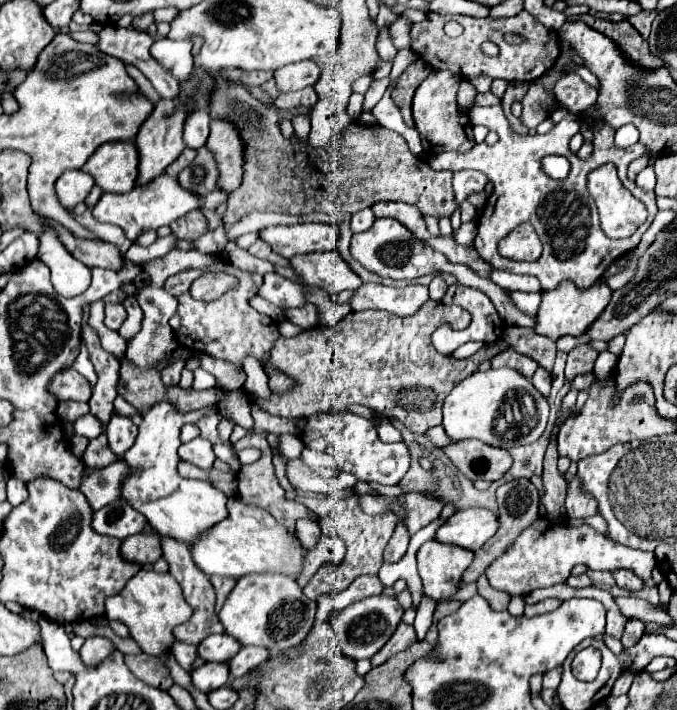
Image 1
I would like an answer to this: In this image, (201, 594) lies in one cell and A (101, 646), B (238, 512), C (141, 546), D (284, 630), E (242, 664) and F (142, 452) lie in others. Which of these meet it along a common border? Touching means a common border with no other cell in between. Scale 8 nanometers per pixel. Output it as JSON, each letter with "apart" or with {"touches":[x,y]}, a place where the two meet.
{"A":"apart","B":{"touches":[196,564]},"C":{"touches":[160,545]},"D":{"touches":[220,622]},"E":"apart","F":{"touches":[175,539]}}

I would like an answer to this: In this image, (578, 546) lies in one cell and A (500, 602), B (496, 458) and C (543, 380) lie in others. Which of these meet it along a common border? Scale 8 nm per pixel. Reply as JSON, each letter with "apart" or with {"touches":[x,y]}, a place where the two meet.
{"A":{"touches":[495,587]},"B":"apart","C":"apart"}

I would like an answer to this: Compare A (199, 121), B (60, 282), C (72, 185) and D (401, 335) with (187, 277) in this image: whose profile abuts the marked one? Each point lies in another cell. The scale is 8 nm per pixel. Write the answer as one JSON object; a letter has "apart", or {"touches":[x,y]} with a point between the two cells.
{"A":"apart","B":"apart","C":"apart","D":{"touches":[281,371]}}

